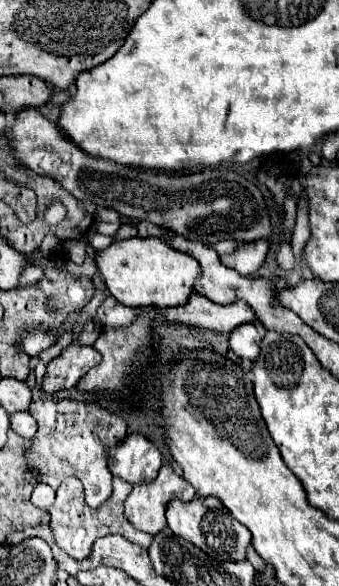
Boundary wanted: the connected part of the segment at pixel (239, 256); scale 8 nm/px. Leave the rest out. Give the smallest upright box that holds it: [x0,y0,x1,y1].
[221,240,271,276]

